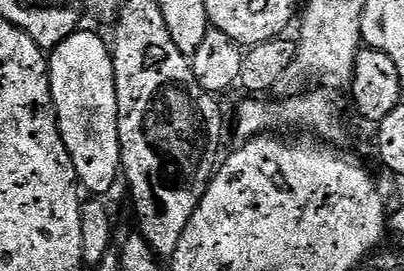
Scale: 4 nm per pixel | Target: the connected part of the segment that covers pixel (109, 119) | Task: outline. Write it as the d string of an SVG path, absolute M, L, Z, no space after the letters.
M74 36L48 55L49 87L61 128L61 139L73 161L78 183L93 196L105 193L122 177L117 123L117 73L108 41Z

